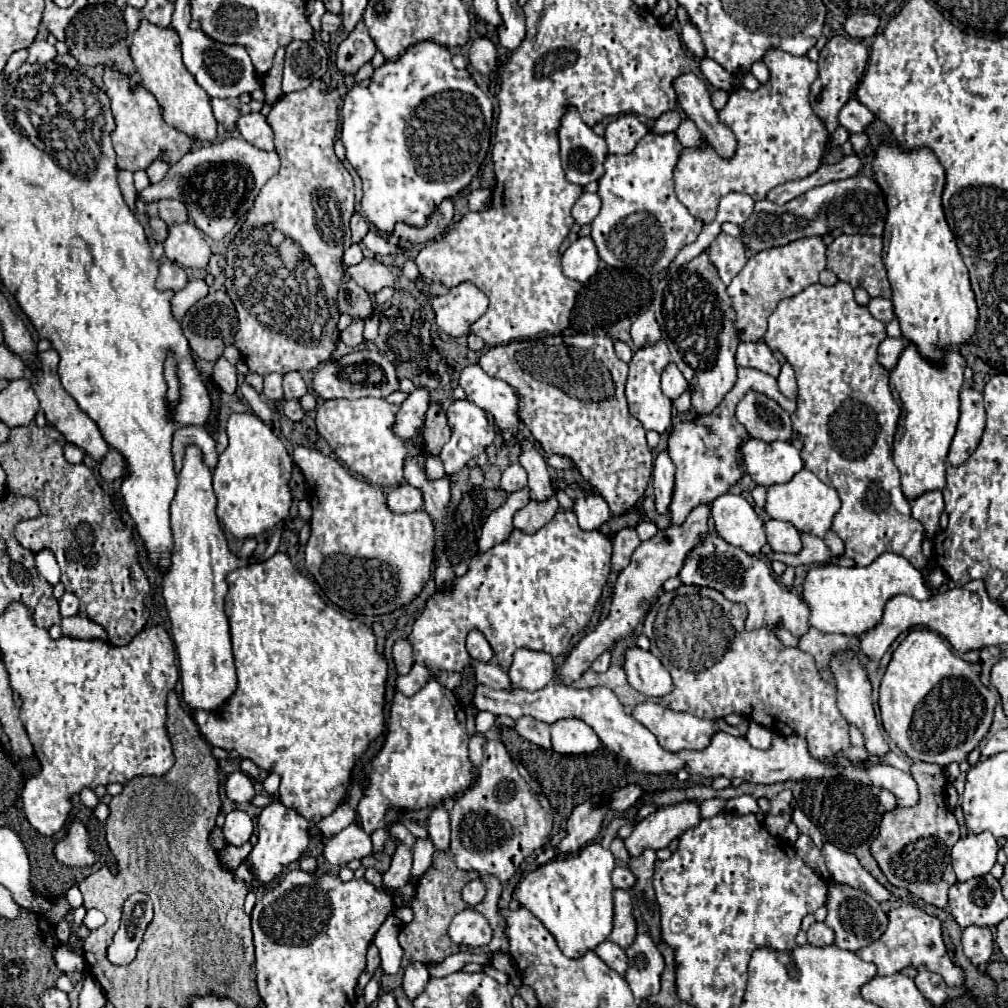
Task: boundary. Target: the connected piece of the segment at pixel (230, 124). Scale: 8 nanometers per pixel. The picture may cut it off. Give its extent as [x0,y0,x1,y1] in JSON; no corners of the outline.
[210,97,262,131]

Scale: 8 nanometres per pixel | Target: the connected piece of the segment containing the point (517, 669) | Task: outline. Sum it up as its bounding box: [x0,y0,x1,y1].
[508,649,554,691]

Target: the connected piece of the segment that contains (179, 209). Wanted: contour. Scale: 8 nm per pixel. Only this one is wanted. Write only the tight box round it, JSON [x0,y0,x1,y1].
[158,201,188,225]

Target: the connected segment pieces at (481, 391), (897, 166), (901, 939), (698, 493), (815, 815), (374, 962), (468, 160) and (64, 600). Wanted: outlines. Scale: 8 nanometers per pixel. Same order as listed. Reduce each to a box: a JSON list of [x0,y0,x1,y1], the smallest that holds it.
[[460,365,518,443],[874,141,978,365],[856,905,964,987],[668,367,796,525],[648,777,886,887],[358,943,380,995],[342,41,494,233],[60,591,78,617]]

